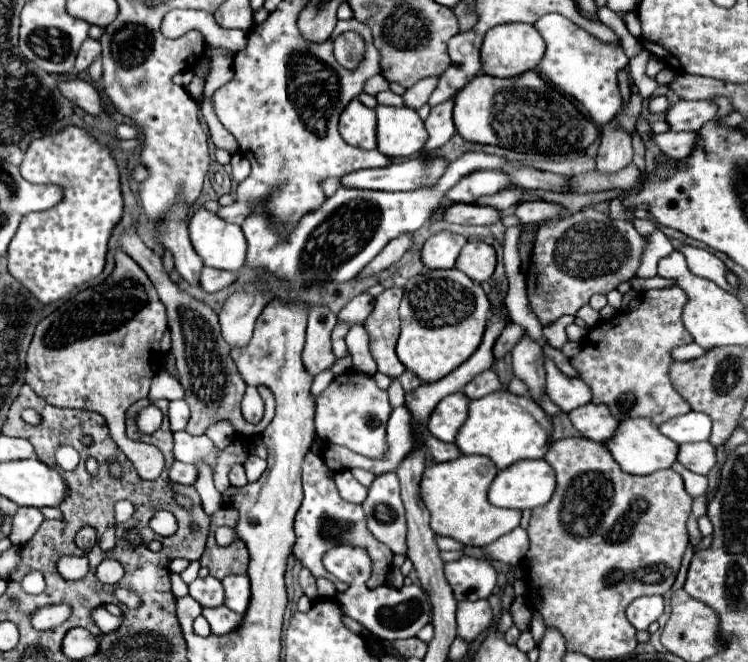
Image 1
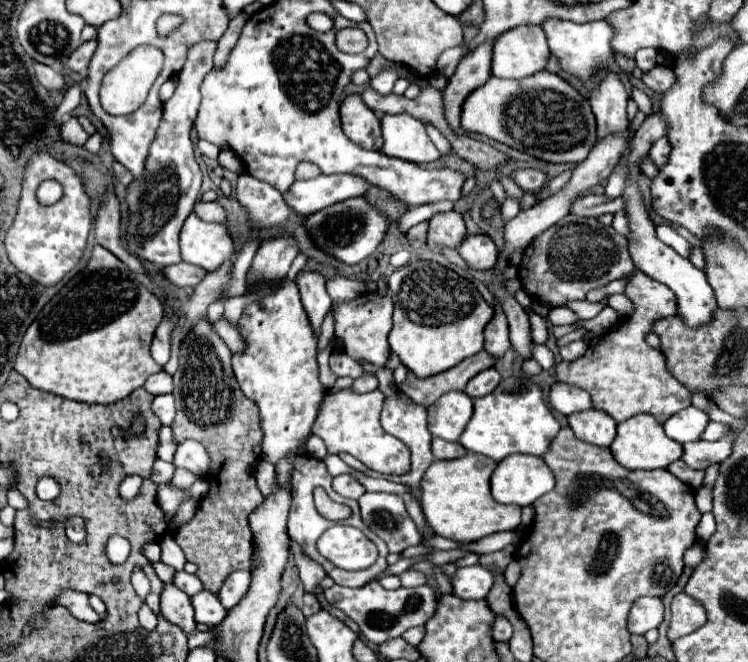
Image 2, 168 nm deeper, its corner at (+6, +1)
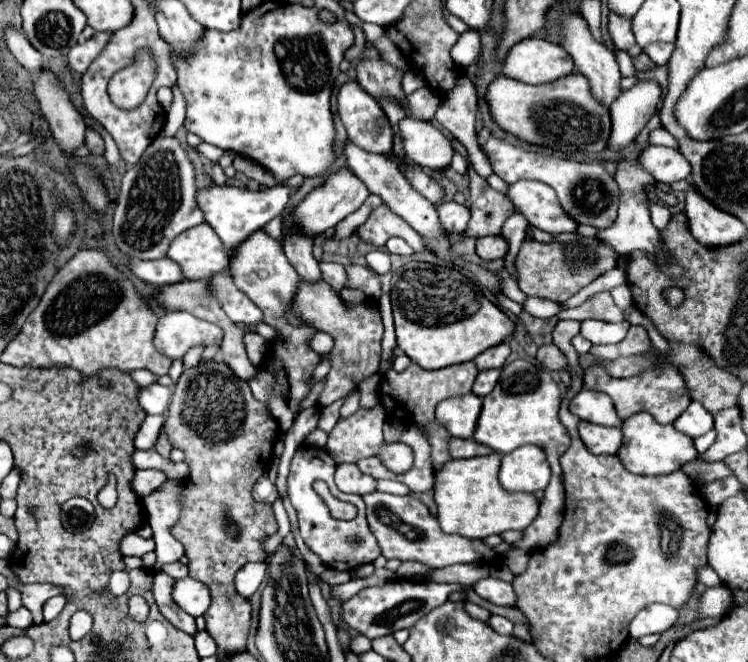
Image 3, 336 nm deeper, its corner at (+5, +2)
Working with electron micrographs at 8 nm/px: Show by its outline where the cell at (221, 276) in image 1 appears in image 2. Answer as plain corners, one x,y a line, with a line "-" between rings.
187,262
167,266
167,268
163,268
163,272
177,286
197,286
201,282
201,278
207,276
207,270
203,270
199,266
191,266

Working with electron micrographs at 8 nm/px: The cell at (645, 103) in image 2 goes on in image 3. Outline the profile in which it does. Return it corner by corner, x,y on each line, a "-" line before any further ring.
656,129
656,131
652,131
652,133
650,133
650,143
654,143
654,145
666,145
666,147
672,147
672,149
680,149
676,137
672,137
666,129

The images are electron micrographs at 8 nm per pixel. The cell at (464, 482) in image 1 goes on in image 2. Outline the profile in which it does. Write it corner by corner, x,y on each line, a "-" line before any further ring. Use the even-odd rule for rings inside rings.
467,454
455,460
435,460
421,478
421,510
435,534
455,540
473,542
501,530
515,530
521,522
519,506
497,504
489,492
489,478
495,470
495,460
483,454
-
467,536
471,540
459,540

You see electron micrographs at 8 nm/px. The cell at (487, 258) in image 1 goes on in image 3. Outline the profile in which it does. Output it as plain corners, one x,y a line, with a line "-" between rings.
492,235
492,237
480,237
476,239
476,253
482,259
504,259
508,253
508,243
502,235

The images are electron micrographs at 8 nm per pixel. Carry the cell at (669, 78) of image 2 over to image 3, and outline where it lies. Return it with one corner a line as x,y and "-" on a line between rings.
640,53
638,57
632,57
632,63
634,63
636,71
650,71
650,69
656,67
654,61
648,55
644,55
644,53

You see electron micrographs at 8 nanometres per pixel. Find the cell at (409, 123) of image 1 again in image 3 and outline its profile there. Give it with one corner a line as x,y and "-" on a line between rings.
404,117
404,121
400,121
400,133
410,161
432,171
444,171
450,167
454,149
450,139
434,123

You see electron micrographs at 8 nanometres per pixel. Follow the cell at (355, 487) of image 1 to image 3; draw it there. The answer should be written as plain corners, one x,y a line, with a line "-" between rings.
344,463
338,465
336,469
336,485
344,493
356,493
356,495
366,495
376,491
376,479
360,473
360,469
354,463

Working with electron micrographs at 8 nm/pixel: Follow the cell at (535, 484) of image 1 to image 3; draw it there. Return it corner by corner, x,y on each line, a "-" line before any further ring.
524,445
502,457
500,483
506,491
534,493
550,483
550,465
538,445

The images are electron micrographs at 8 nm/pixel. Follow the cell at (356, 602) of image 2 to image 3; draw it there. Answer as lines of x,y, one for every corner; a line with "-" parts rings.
396,579
384,585
376,587
366,587
360,593
356,593
352,599
348,599
342,605
342,619
346,625
368,639
376,639
380,635
392,635
398,629
410,629
420,617
430,613
432,609
440,607
442,603
448,601
448,595
454,591
468,591
472,585
438,585
438,583
420,583
420,581
410,581
410,579

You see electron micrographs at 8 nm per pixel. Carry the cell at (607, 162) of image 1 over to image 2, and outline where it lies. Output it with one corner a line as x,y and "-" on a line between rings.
609,74
595,94
589,98
595,120
597,120
597,142
611,136
611,134
621,134
627,130
629,120
625,114
629,94
619,80
617,74

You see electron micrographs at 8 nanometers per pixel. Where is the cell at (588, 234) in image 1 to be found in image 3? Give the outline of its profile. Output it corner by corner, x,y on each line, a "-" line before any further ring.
560,233
554,243
524,241
514,265
518,271
518,285
528,297
566,301
582,287
592,283
598,275
616,267
616,253
596,237
586,239
578,237
578,233

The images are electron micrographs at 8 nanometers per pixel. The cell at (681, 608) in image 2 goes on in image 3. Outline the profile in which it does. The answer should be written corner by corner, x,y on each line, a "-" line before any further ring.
726,585
710,587
700,597
700,619
704,617
720,617
726,615
732,607
732,593

